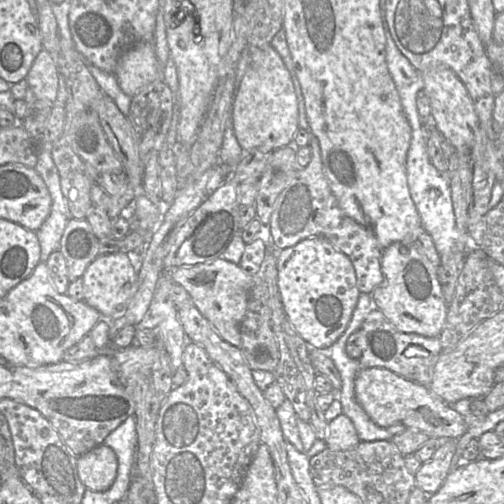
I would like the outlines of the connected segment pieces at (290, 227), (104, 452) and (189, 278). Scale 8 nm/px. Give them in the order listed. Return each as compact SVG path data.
M313 134L309 147L311 148L310 162L296 171L275 202L268 224L271 236L269 246L282 250L296 245L303 239L322 236L351 260L359 291L371 294L383 280L381 257L384 249L370 229L348 217L339 207L323 171L319 141Z
M97 446L77 458L77 470L86 489L106 491L113 485L117 476L117 456L110 447Z
M221 257L194 266L181 266L165 270L170 271L171 279L189 293L194 305L220 337L241 349L240 324L246 313L248 295L254 285L255 277L246 274L239 265Z

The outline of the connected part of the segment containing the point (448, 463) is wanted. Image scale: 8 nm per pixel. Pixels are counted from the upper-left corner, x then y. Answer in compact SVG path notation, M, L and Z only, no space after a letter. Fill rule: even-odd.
M446 440L438 447L431 460L423 463L414 475L416 486L427 495L438 492L452 470L452 459L457 449L456 440Z

